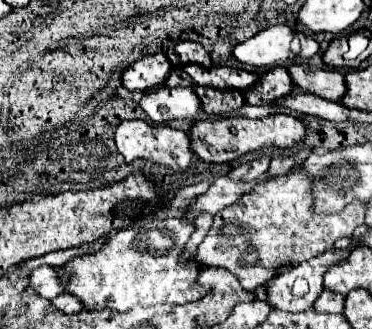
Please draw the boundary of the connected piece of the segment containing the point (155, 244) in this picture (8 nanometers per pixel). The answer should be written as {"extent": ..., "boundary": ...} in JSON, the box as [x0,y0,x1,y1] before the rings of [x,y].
{"extent":[64,218,210,312],"boundary":[[[158,218],[140,228],[120,230],[104,242],[98,254],[78,256],[64,266],[66,272],[72,272],[72,276],[64,280],[64,292],[78,296],[86,310],[112,308],[118,312],[128,312],[136,304],[186,304],[198,300],[210,292],[210,286],[198,284],[202,264],[194,258],[180,260],[194,230],[194,224],[184,218]]]}

